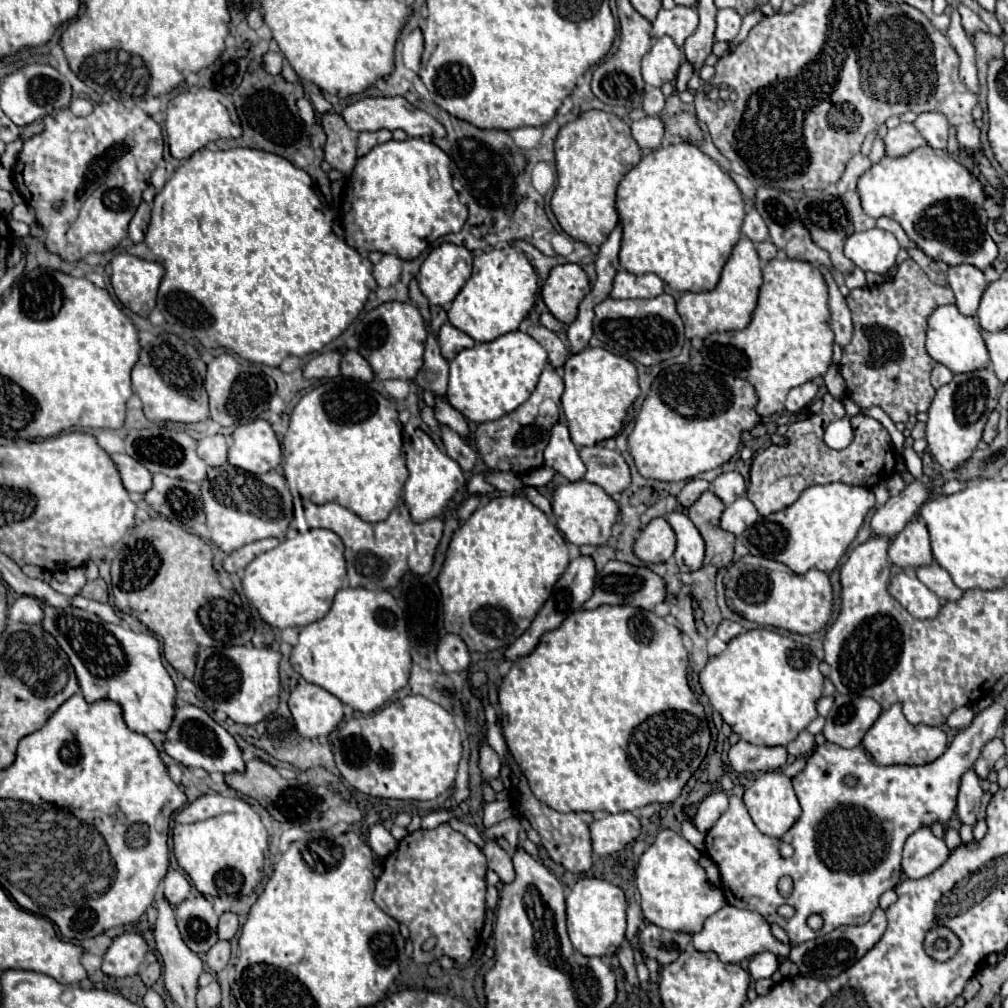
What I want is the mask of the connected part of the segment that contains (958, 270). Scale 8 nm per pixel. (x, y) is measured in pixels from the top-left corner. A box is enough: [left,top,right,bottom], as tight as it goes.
[948,264,986,316]

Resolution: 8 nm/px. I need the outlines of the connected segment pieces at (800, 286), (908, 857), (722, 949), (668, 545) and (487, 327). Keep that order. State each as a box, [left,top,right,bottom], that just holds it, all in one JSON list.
[[702,258,834,416],[902,828,950,878],[692,906,790,962],[634,518,676,562],[448,246,538,342]]

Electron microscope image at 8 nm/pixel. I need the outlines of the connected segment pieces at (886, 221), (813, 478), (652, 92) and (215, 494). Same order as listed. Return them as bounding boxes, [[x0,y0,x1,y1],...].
[[876,218,914,248],[746,394,896,516],[644,88,664,116],[200,464,292,552]]

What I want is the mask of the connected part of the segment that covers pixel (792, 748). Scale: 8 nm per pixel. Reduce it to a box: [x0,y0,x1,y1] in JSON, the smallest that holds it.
[788,730,814,758]

